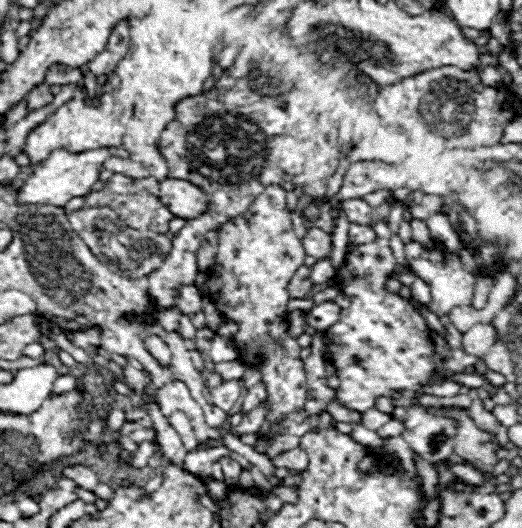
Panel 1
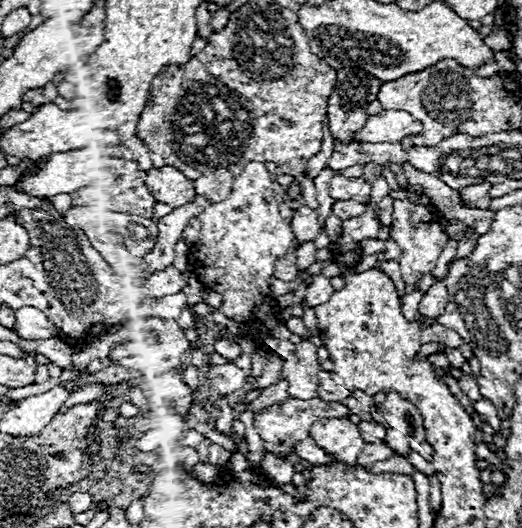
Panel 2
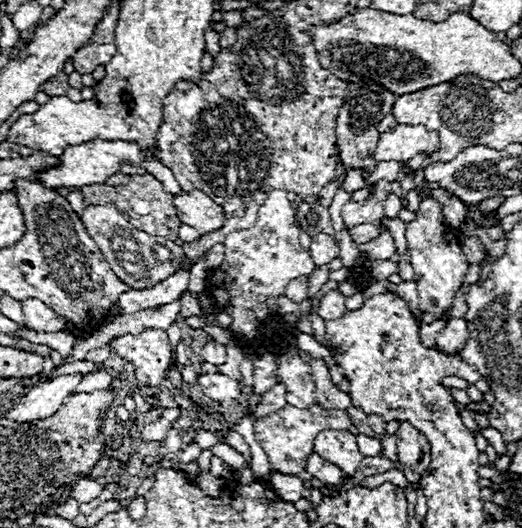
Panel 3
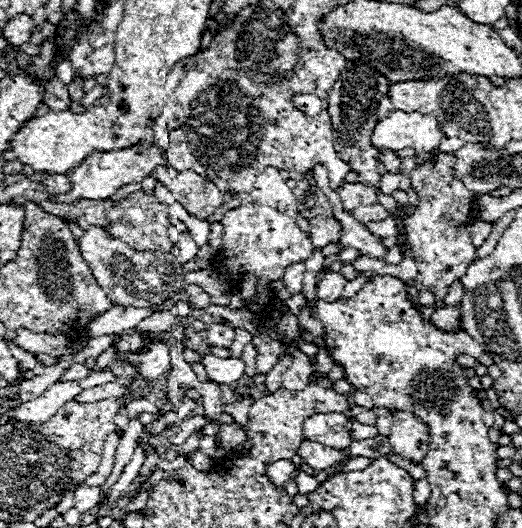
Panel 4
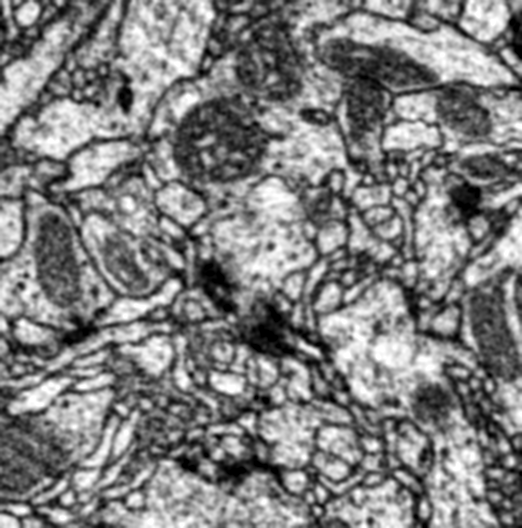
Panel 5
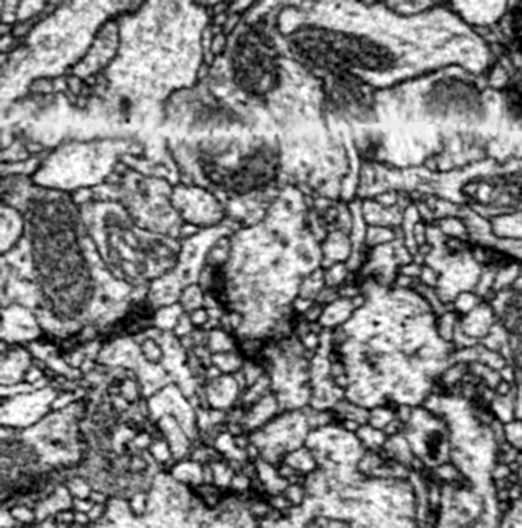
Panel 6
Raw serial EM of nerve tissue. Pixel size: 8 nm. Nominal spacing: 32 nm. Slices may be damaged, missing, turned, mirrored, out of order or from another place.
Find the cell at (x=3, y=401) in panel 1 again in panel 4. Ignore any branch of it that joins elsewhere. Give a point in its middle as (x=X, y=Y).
(x=40, y=412)

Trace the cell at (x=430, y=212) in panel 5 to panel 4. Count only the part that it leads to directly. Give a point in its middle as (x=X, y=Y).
(x=438, y=234)

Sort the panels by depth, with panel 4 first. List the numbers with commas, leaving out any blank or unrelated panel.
4, 5, 3, 2, 6, 1

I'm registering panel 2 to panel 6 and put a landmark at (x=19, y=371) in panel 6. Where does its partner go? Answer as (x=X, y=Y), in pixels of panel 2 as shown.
(x=28, y=371)

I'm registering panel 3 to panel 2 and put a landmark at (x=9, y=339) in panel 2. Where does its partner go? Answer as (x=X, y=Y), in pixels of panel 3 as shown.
(x=14, y=330)

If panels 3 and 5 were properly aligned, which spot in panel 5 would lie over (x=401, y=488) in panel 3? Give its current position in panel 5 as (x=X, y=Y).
(x=405, y=486)

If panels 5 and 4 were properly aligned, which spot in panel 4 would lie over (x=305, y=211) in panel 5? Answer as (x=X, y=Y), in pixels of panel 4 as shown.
(x=295, y=202)

